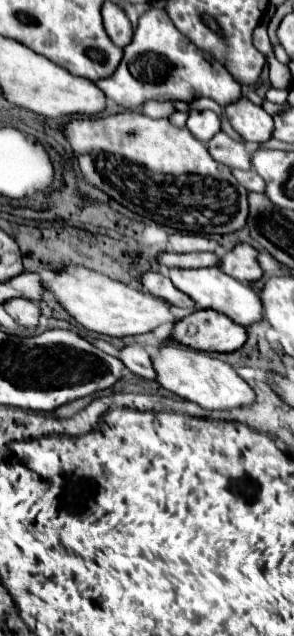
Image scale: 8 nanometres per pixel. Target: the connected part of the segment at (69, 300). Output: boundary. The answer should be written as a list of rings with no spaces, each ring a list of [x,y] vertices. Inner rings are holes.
[[[64,266],[54,282],[46,282],[48,292],[86,328],[106,336],[134,336],[146,334],[162,324],[176,324],[178,318],[172,314],[172,306],[152,294],[144,294],[128,284],[112,280],[100,272],[82,266]]]

